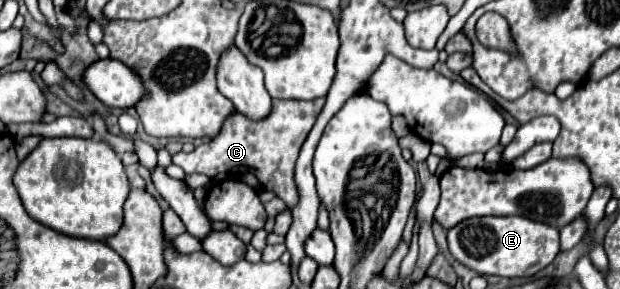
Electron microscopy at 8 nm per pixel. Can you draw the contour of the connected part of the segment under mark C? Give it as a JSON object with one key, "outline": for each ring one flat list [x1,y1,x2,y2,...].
{"outline":[[315,99,313,103,303,101,273,101,273,111,263,123,251,123,245,115,231,115,219,135,195,147,191,153,177,153,173,155,173,163,179,165,185,173,203,173,207,177,217,177,219,173,227,175,241,175,253,173,259,183,279,195,287,207,295,207,297,191,293,181,293,167,299,155,299,147,303,139,309,135,319,111,323,109,326,99]]}

